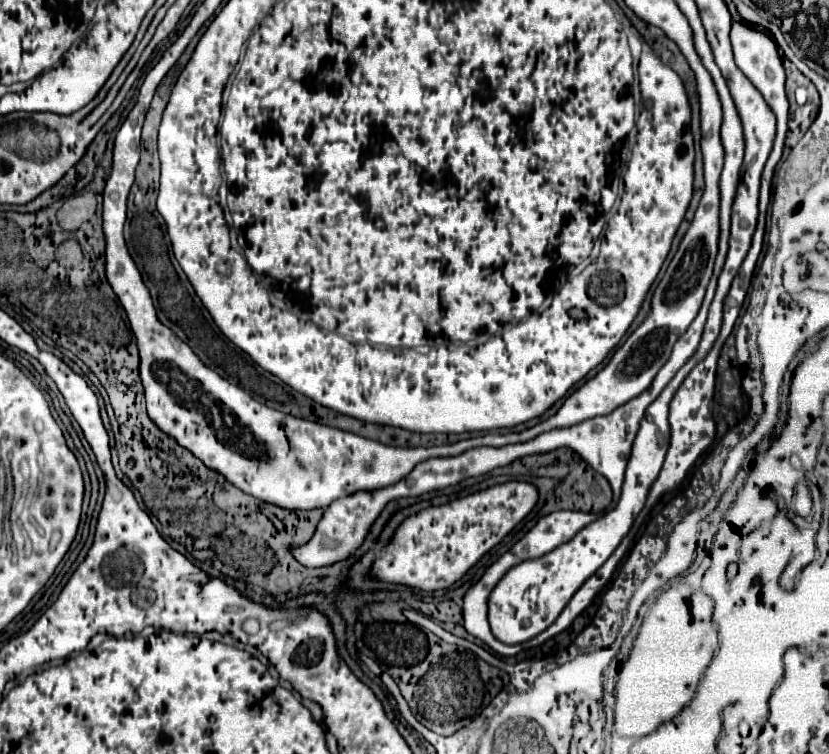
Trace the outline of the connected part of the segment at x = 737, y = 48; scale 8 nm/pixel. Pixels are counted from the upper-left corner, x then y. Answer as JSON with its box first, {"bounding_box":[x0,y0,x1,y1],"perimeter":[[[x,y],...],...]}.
{"bounding_box":[731,21,789,215],"perimeter":[[[741,21],[733,23],[731,27],[731,45],[733,45],[733,55],[735,55],[735,63],[737,67],[743,71],[743,75],[757,87],[757,91],[765,97],[767,105],[771,107],[771,111],[777,117],[777,137],[775,137],[775,145],[773,151],[765,163],[763,169],[763,177],[761,177],[761,195],[759,195],[759,215],[767,213],[767,203],[769,203],[769,195],[771,195],[771,177],[773,177],[773,169],[781,159],[783,153],[783,145],[785,145],[785,133],[787,133],[787,121],[789,121],[789,101],[785,97],[785,69],[781,65],[779,53],[777,53],[777,45],[775,41],[761,29],[749,27]]]}

